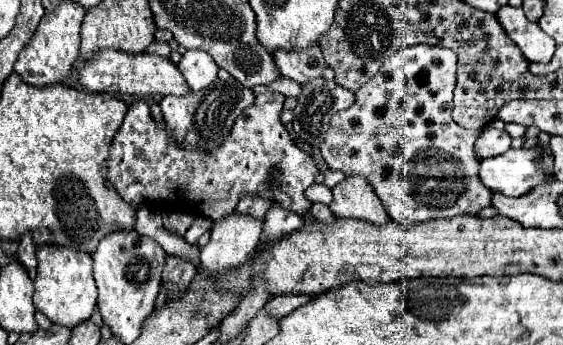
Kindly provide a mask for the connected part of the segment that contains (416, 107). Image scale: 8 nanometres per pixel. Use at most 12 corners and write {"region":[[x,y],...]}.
{"region":[[411,45],[321,153],[411,225],[491,203],[453,123],[457,55]]}

